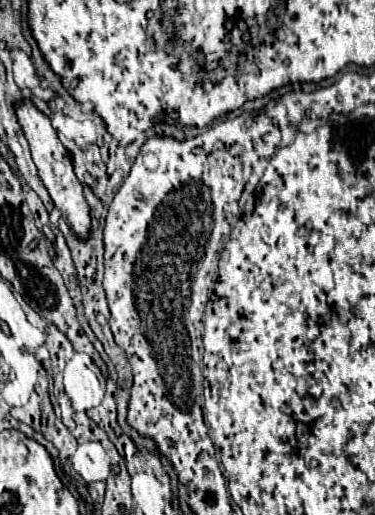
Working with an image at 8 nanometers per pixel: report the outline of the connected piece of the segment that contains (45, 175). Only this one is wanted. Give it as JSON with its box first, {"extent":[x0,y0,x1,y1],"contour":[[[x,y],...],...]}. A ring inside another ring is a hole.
{"extent":[16,100,90,240],"contour":[[[20,100],[16,106],[16,118],[24,130],[24,136],[30,144],[30,152],[32,152],[32,158],[34,158],[34,164],[38,168],[38,176],[42,178],[46,190],[50,192],[56,208],[60,208],[60,212],[66,216],[70,228],[82,238],[86,240],[88,238],[88,230],[90,230],[90,212],[88,212],[88,204],[84,200],[84,194],[82,194],[82,186],[72,170],[72,160],[70,160],[70,152],[62,146],[62,142],[58,140],[56,136],[56,130],[52,128],[50,124],[50,118],[44,116],[34,104],[32,100]]]}

